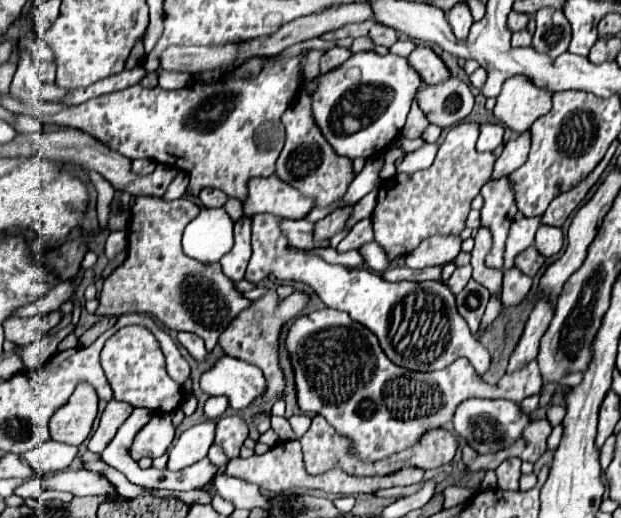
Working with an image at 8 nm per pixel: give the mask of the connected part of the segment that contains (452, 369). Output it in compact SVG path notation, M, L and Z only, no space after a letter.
M323 308L299 316L289 328L287 348L291 352L295 368L299 408L303 412L325 416L341 436L351 440L353 456L363 462L375 462L387 458L389 454L397 454L409 446L415 446L425 432L451 422L453 410L467 398L507 398L519 404L523 398L541 392L543 386L535 360L529 362L523 370L513 372L511 376L505 374L497 386L489 386L487 382L483 382L473 366L469 366L467 358L457 358L457 362L437 372L409 372L387 358L373 332L369 332L359 322L353 322L349 314L333 308Z

